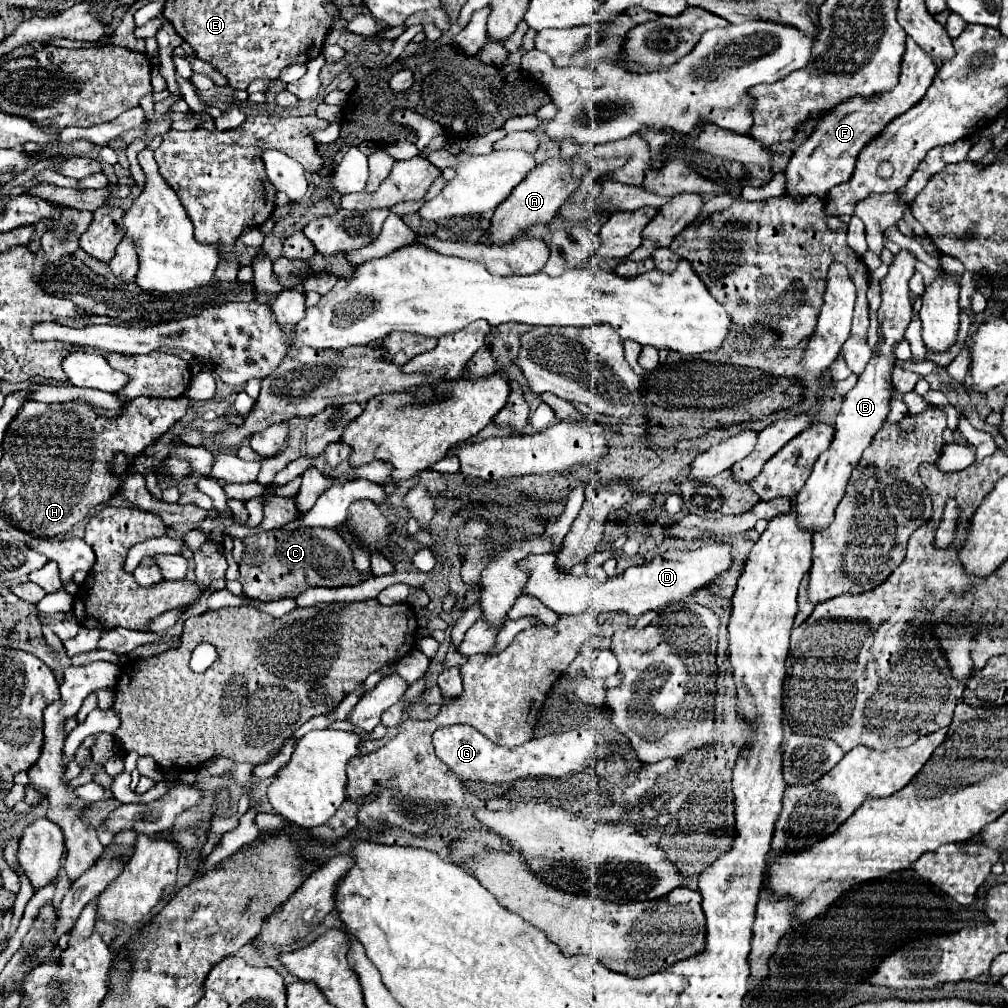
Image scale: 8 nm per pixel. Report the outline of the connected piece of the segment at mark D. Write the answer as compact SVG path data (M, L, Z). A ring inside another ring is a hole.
M709 542L699 550L671 550L657 556L649 563L627 570L623 576L609 578L605 584L595 584L589 576L573 576L555 568L555 556L529 556L523 566L531 570L525 594L539 598L547 608L557 614L579 614L587 606L597 608L597 612L625 612L631 616L641 616L649 610L659 610L667 602L677 602L693 596L695 590L703 588L707 582L715 580L723 570L731 566L731 546L723 542Z

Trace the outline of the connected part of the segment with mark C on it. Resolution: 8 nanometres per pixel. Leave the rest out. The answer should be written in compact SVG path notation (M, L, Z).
M293 520L279 530L245 536L241 538L241 542L243 542L243 556L239 560L239 582L243 586L243 594L259 602L297 598L307 588L315 588L315 586L327 586L327 588L355 586L373 576L371 572L359 572L355 568L353 552L349 544L341 538L339 530L335 528L305 528L305 526L299 526L299 520Z

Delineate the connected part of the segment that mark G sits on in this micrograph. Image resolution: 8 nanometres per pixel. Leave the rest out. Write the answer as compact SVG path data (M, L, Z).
M445 726L433 734L433 746L437 758L447 764L463 780L483 780L489 784L495 782L513 782L527 776L551 776L563 778L577 774L583 768L583 760L589 760L597 750L597 738L581 728L563 734L547 734L533 738L517 748L503 748L481 736L475 728L465 726Z

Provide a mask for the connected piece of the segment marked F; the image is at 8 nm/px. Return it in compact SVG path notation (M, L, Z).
M907 38L907 50L903 56L901 66L901 78L899 84L885 94L873 96L873 100L865 100L861 96L855 96L847 100L845 104L839 104L833 112L825 114L819 122L815 132L795 150L793 158L789 160L785 168L785 196L793 194L797 200L803 200L805 196L817 196L825 198L827 192L847 182L853 176L853 168L857 162L859 152L897 116L905 114L911 106L915 106L931 86L935 78L935 64L929 58L927 52L923 52L911 38Z

